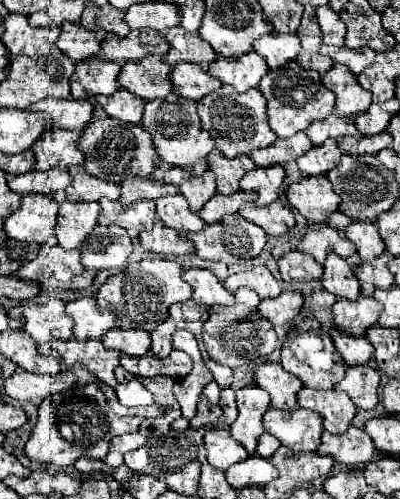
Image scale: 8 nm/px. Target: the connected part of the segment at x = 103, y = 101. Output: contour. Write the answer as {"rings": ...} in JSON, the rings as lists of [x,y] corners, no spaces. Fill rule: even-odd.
{"rings":[[[118,89],[112,95],[98,95],[96,101],[102,105],[108,117],[128,121],[128,123],[140,123],[144,103],[146,103],[138,95],[132,95],[128,89]]]}

